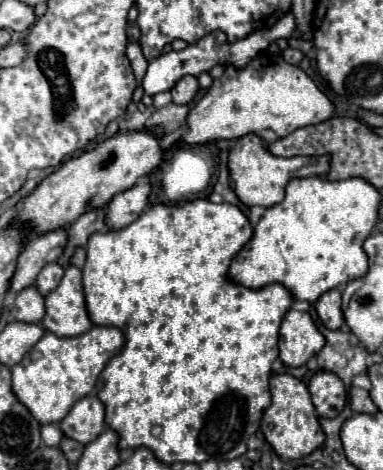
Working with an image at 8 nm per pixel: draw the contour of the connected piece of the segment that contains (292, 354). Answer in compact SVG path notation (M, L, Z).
M288 310L280 326L280 360L286 366L302 366L310 356L324 346L324 336L318 332L308 312Z

